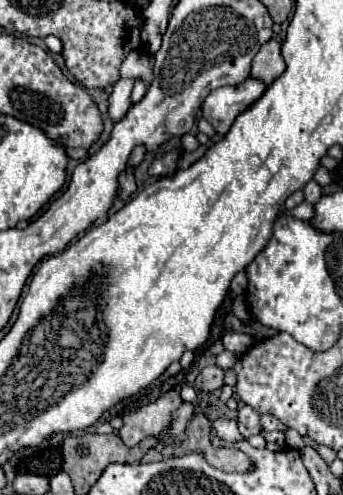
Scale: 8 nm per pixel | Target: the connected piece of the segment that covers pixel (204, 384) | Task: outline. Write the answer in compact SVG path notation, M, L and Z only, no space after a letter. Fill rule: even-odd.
M206 366L196 376L196 388L200 392L214 392L222 388L222 384L224 384L224 370L220 370L218 366Z

